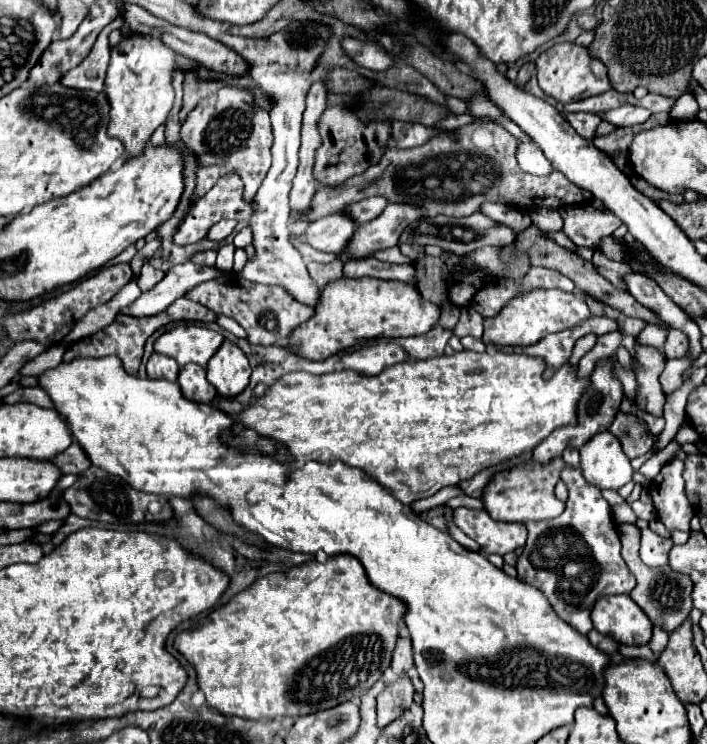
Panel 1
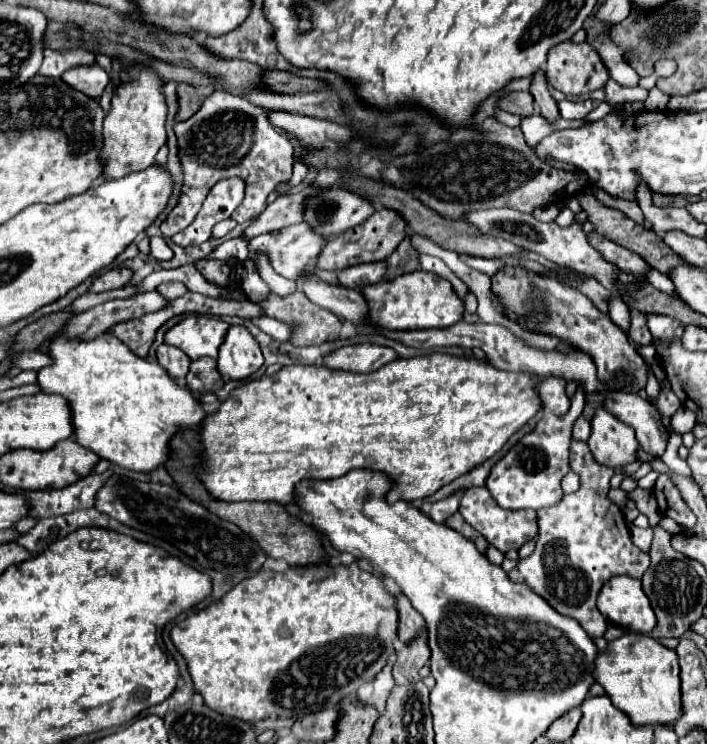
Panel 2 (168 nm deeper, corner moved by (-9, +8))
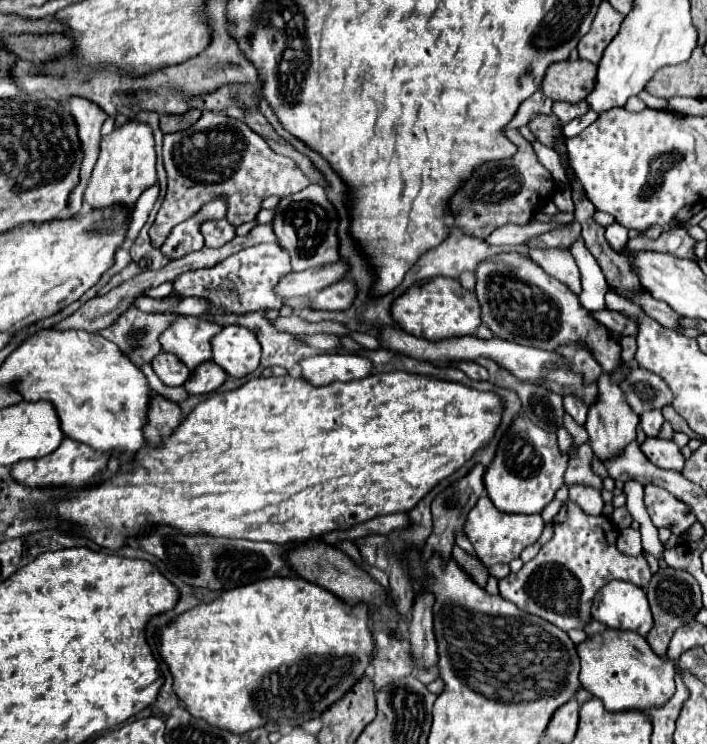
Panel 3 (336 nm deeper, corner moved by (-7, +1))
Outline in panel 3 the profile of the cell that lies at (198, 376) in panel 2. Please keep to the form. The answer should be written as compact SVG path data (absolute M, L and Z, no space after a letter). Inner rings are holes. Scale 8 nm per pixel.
M205 361L191 373L183 387L189 395L207 395L219 389L225 379L227 375L221 371L221 367L217 367L213 361Z

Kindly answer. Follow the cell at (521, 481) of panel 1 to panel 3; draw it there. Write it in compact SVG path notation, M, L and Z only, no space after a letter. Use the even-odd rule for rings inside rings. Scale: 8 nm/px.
M517 417L497 447L497 455L485 471L485 489L493 505L503 513L541 513L563 485L567 455L557 447L555 433L541 431L527 417Z

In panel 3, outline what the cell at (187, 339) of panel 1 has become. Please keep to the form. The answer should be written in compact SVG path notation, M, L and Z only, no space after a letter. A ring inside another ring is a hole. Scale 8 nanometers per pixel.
M179 317L161 337L165 351L177 355L191 371L211 359L211 339L221 331L219 325L201 317Z

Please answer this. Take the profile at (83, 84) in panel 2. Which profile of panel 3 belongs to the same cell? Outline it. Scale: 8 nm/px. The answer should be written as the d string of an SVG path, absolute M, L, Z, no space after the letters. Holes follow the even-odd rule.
M69 97L69 109L71 109L71 115L77 119L81 145L85 147L85 159L81 163L81 183L79 183L77 191L73 191L73 195L69 197L69 205L71 205L71 213L69 215L75 215L81 209L83 191L85 191L87 181L91 177L93 163L97 161L101 125L107 119L107 115L97 103L93 103L93 101L85 99L85 97Z

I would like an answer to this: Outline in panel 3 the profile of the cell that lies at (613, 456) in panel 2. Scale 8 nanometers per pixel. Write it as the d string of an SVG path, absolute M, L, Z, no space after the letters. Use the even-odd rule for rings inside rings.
M615 371L613 375L603 373L599 377L599 401L593 407L589 407L589 413L587 413L585 429L589 433L589 445L593 447L593 453L599 457L601 463L619 457L623 453L623 449L629 445L629 441L633 441L637 437L639 417L625 403L623 393L619 391L621 379L623 379L623 371Z

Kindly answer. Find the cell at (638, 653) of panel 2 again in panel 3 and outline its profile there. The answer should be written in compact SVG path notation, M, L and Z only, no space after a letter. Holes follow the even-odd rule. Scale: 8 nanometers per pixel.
M605 629L577 645L581 659L581 685L603 701L607 711L637 709L649 713L651 707L663 707L675 691L675 663L657 655L645 637L635 631Z

